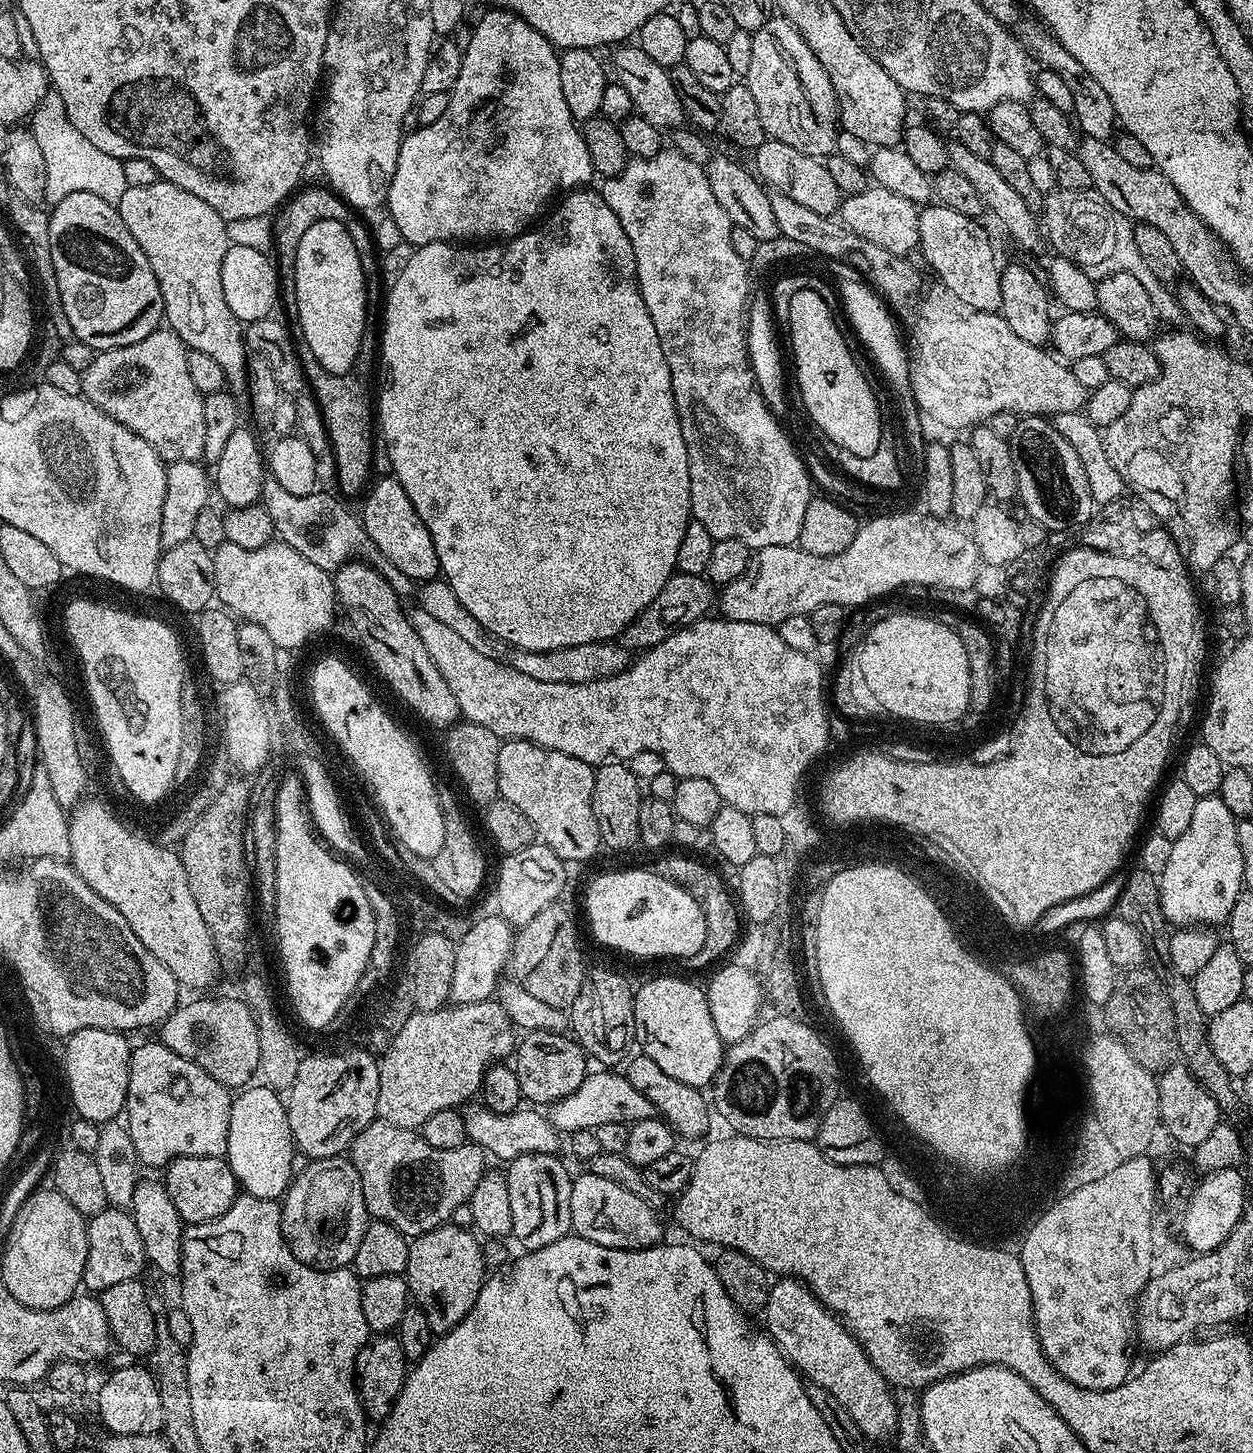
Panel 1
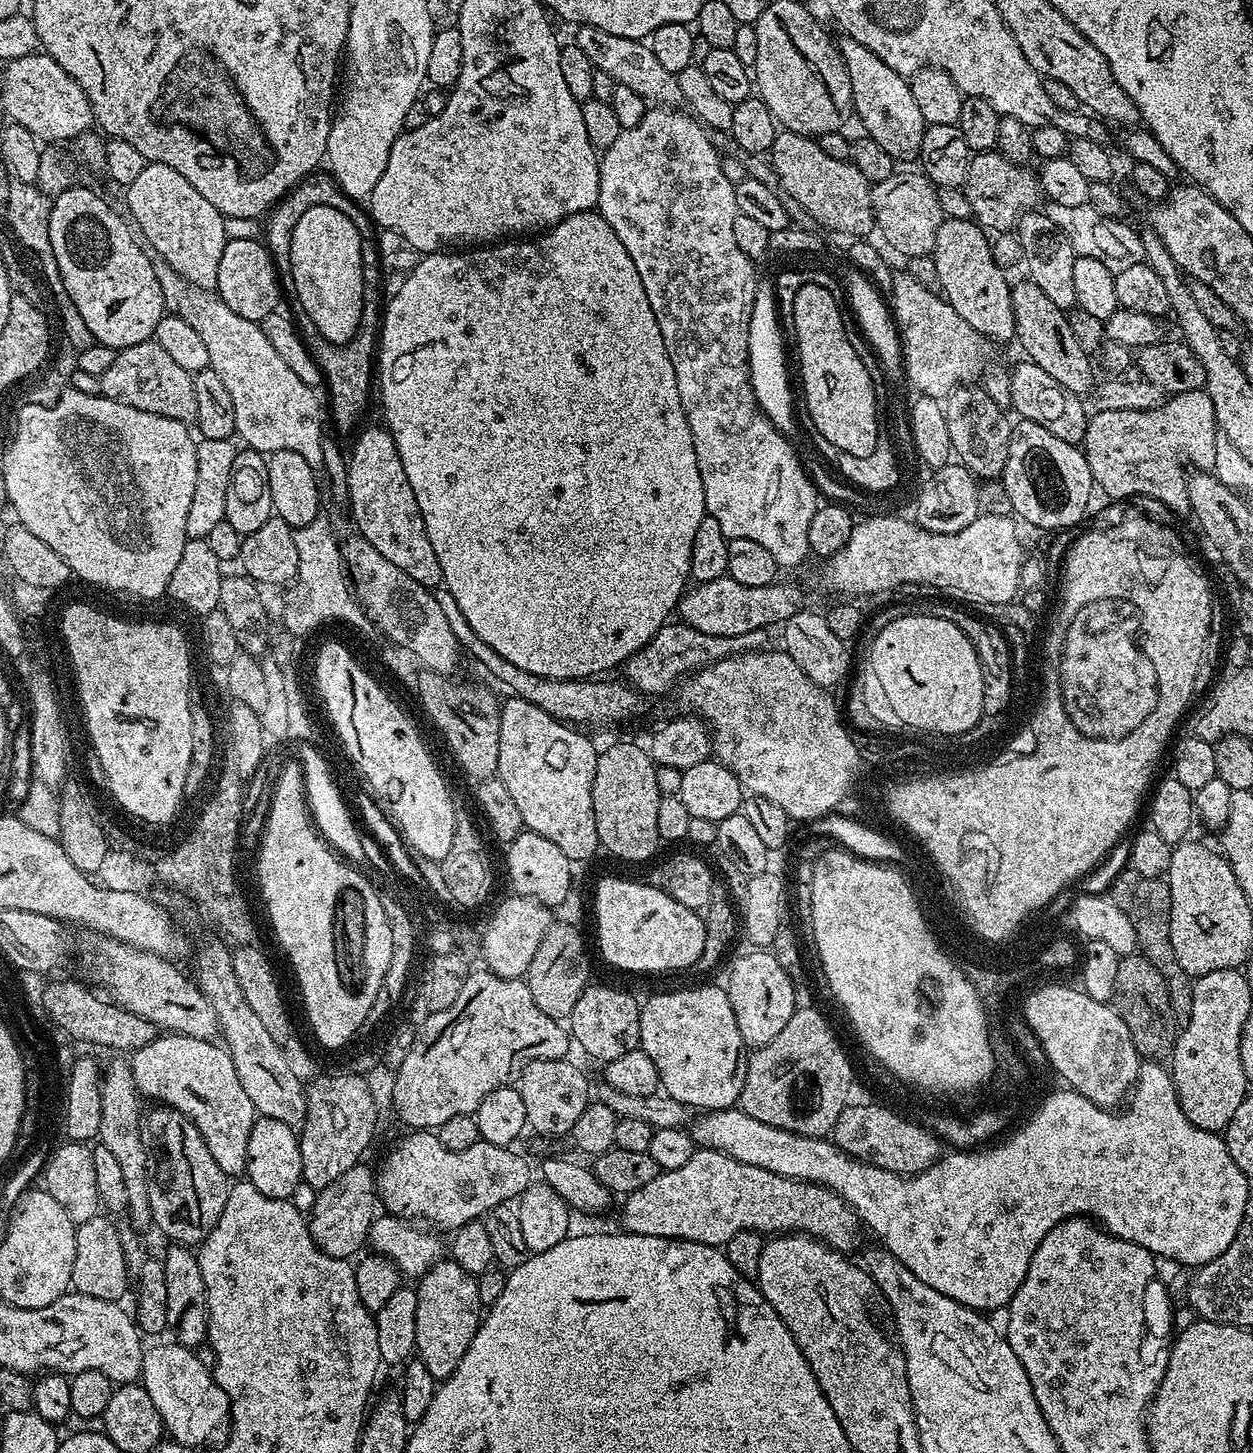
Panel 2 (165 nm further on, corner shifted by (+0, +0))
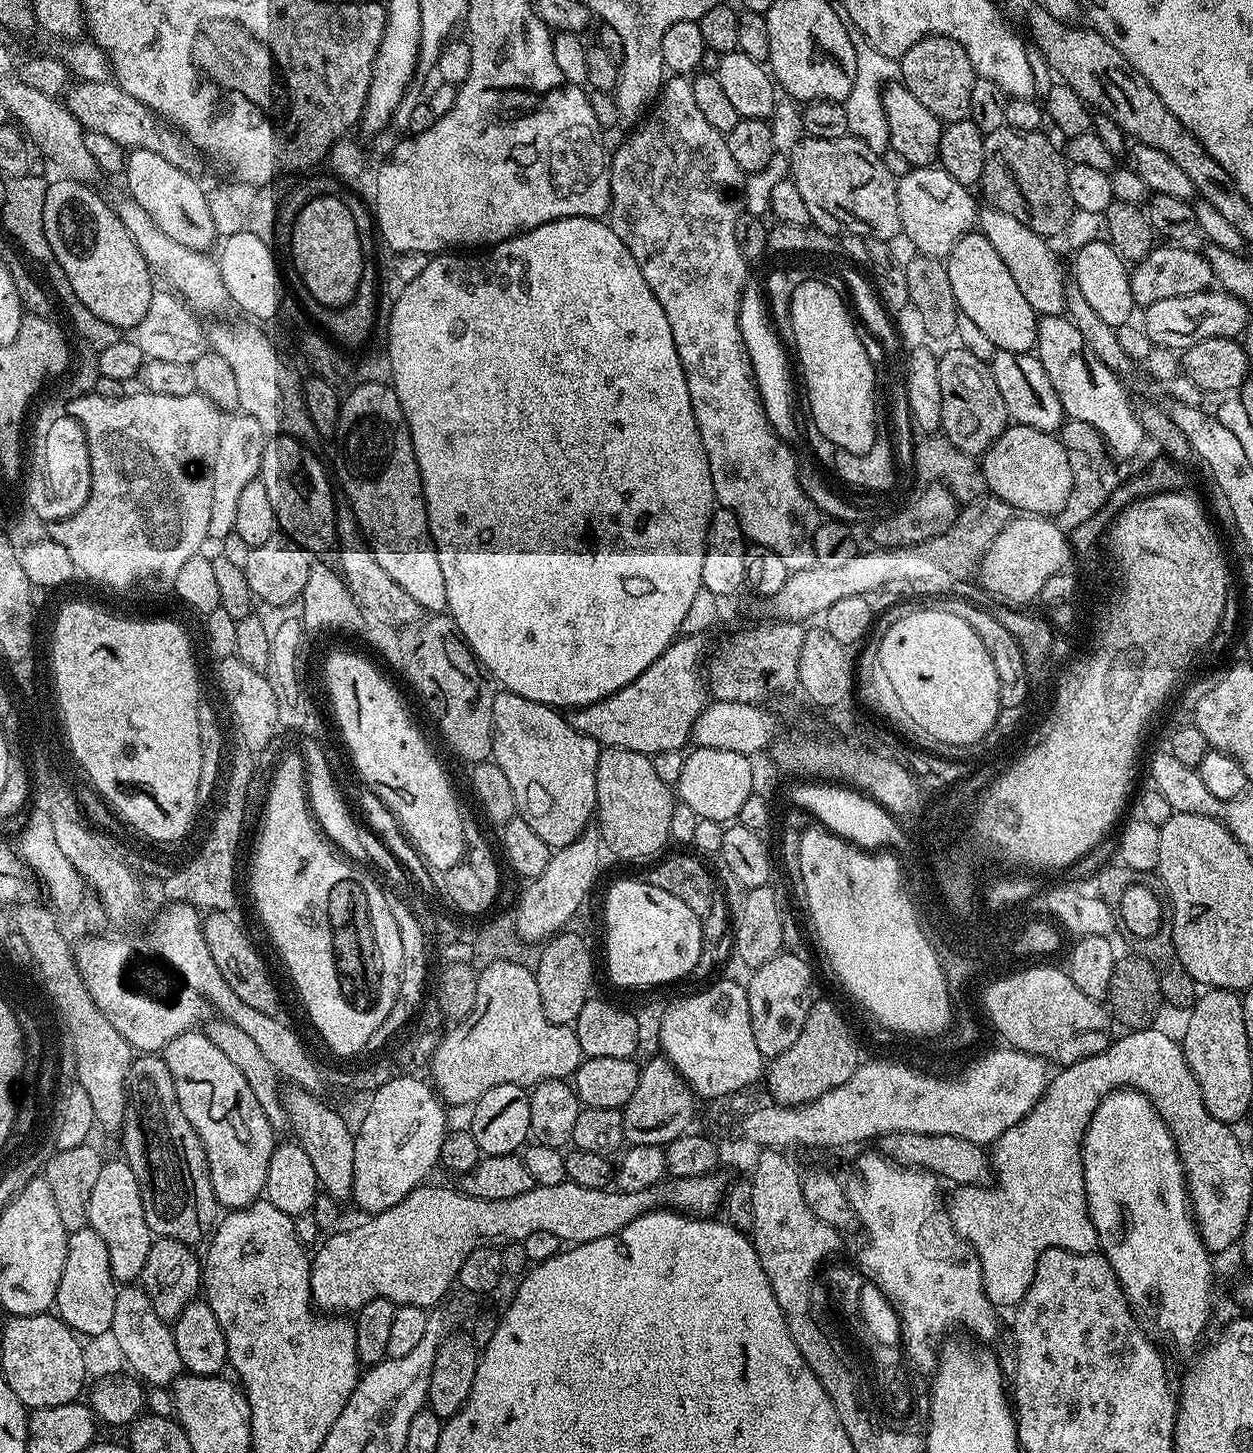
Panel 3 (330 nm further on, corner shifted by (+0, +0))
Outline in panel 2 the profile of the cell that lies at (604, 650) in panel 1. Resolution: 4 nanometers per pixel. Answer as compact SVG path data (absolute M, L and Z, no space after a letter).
M683 622L663 624L654 634L654 638L642 650L638 650L622 666L623 679L638 692L664 692L668 687L679 685L689 674L699 672L708 664L727 656L735 656L737 652L751 652L765 647L763 631L742 634L741 636L715 636L702 634L702 630L694 630Z

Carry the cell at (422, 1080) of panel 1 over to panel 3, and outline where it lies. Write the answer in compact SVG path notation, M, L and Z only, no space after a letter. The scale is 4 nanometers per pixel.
M515 959L502 960L486 966L478 978L478 990L470 1014L453 1023L449 1027L452 1029L435 1045L430 1056L430 1080L445 1105L475 1105L480 1096L486 1094L486 1090L503 1084L517 1084L531 1089L544 1080L562 1080L571 1077L579 1066L582 1053L575 1027L555 1024L546 1018L542 1010L542 998L538 994L535 971L529 965L527 968L518 963Z

